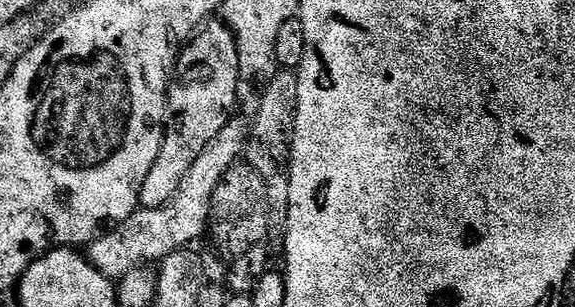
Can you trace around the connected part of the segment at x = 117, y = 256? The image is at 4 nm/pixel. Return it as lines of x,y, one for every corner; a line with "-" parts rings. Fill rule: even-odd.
240,119
229,121
227,127
223,127
215,140
193,160
181,188
166,205
154,209
138,208
122,225
108,230
92,242
96,264
110,278
120,279
132,269
156,266
175,251
192,246
192,241
199,240
205,228
210,228
215,191
227,171
242,160
248,136
249,125
246,122

